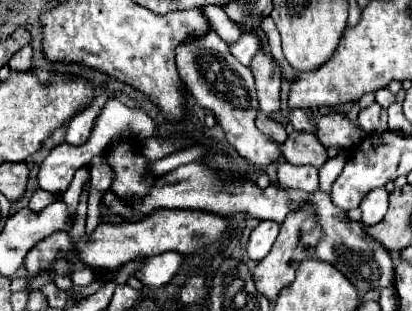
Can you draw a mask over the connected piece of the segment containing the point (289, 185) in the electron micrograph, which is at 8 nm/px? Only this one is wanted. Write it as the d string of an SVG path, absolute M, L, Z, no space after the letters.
M281 163L277 167L277 187L283 189L303 189L313 193L319 187L319 173L313 167L297 167L291 163Z

